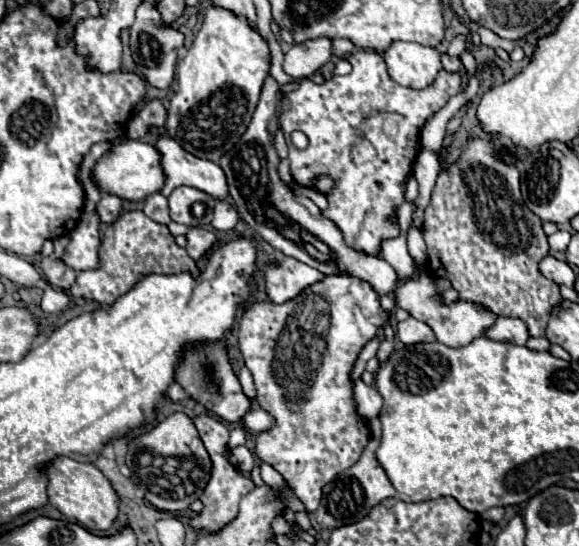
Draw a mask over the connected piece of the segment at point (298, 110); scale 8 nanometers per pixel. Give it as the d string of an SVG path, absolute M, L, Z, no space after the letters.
M357 50L357 52L353 54L353 70L351 70L351 74L347 74L347 76L335 76L335 78L323 82L323 84L313 84L309 78L305 78L305 80L299 80L299 88L297 88L297 90L293 90L293 92L289 92L289 94L283 96L283 114L281 114L279 120L281 120L281 128L283 128L285 136L289 138L291 132L299 130L299 132L303 132L303 134L309 138L309 144L307 144L305 150L295 148L293 142L287 140L293 180L299 182L299 184L303 184L303 186L309 186L317 174L335 174L337 190L333 190L333 194L327 196L329 208L327 208L323 214L325 214L327 218L331 218L331 220L339 226L339 230L345 234L345 240L349 242L349 246L353 246L353 248L357 248L357 250L365 250L367 254L379 254L379 242L381 242L383 238L393 238L393 236L399 234L399 226L393 224L393 222L389 220L389 216L393 216L393 214L395 214L395 208L403 202L405 180L407 180L409 172L413 170L415 156L417 156L417 148L419 148L419 132L421 132L425 120L431 118L441 106L445 106L445 104L449 102L449 98L451 98L453 94L457 94L461 88L463 88L463 78L461 78L461 74L459 74L459 72L447 72L447 70L441 70L441 72L437 74L435 82L433 82L431 86L423 88L423 90L413 90L413 88L399 86L399 84L395 84L395 82L391 80L391 76L389 76L389 72L387 72L387 66L385 66L385 60L383 60L383 56L381 56L379 52L373 52L373 50Z

